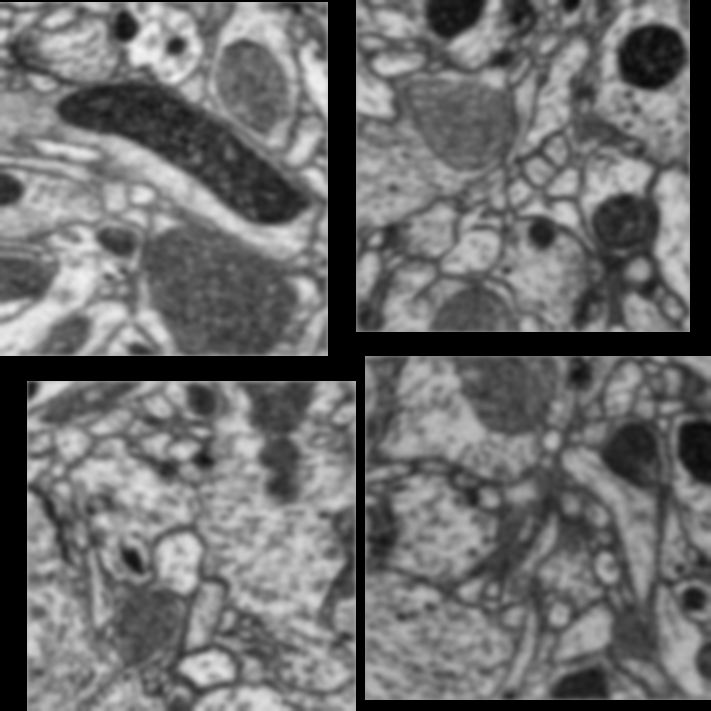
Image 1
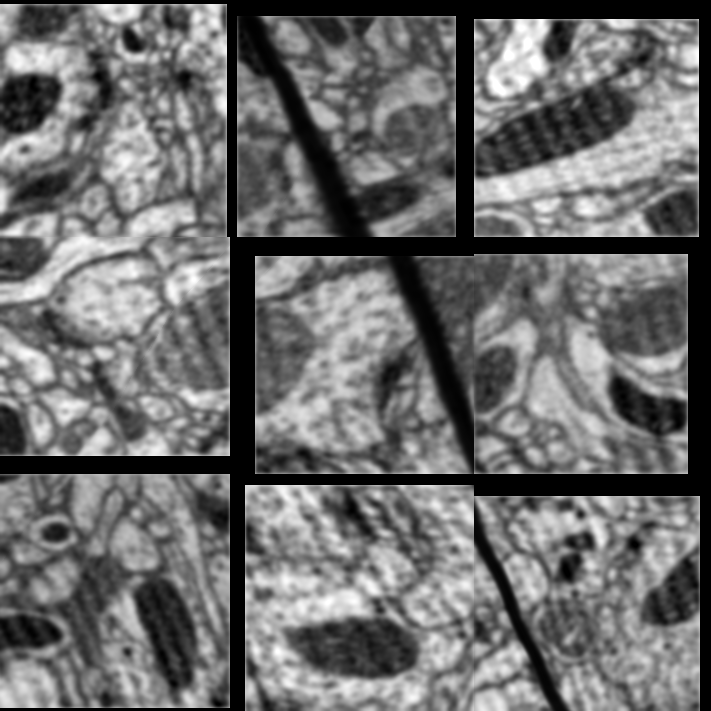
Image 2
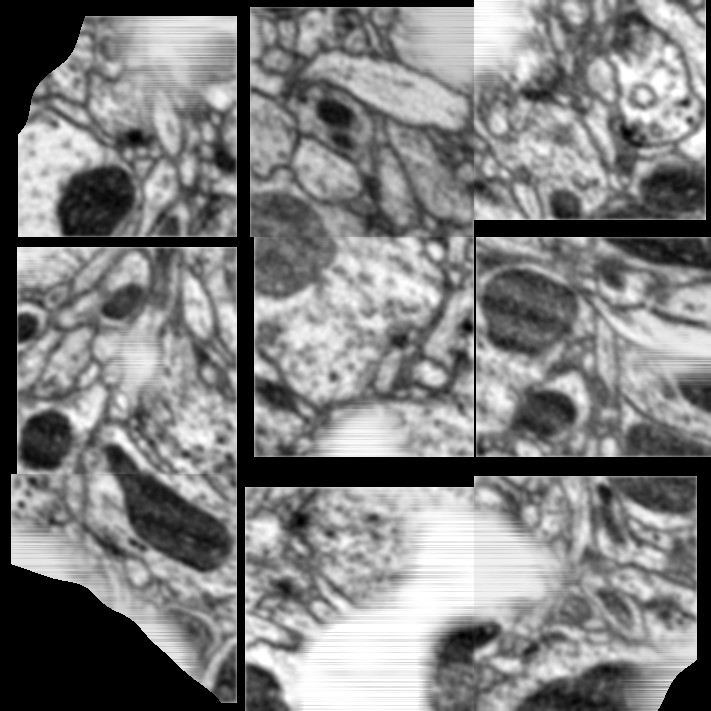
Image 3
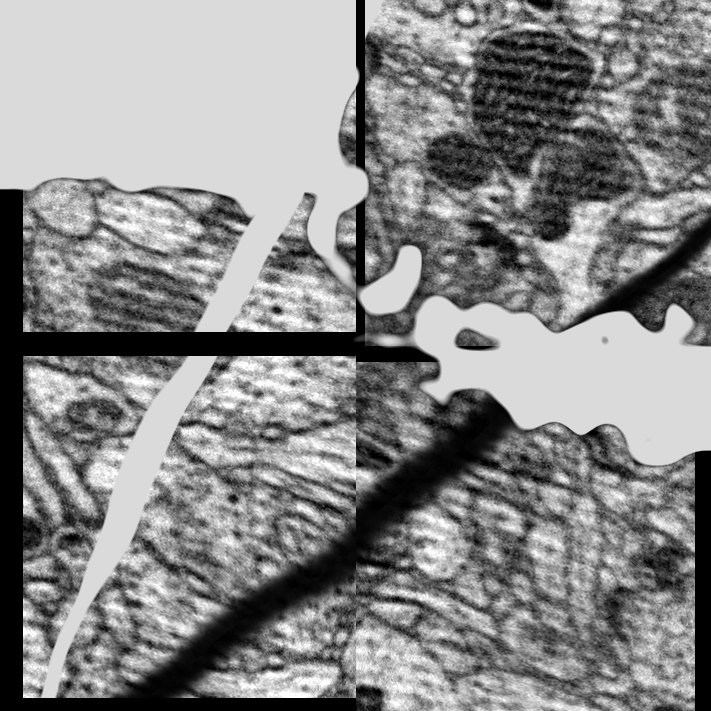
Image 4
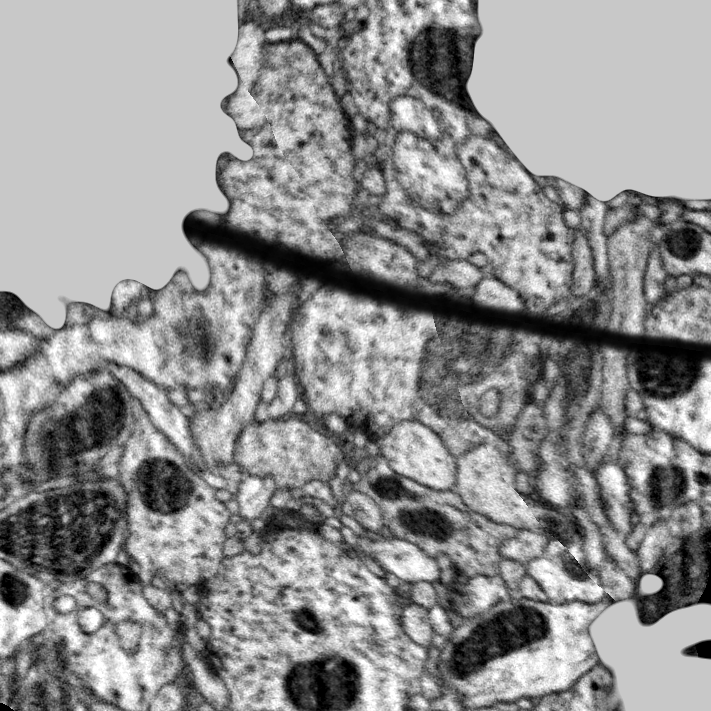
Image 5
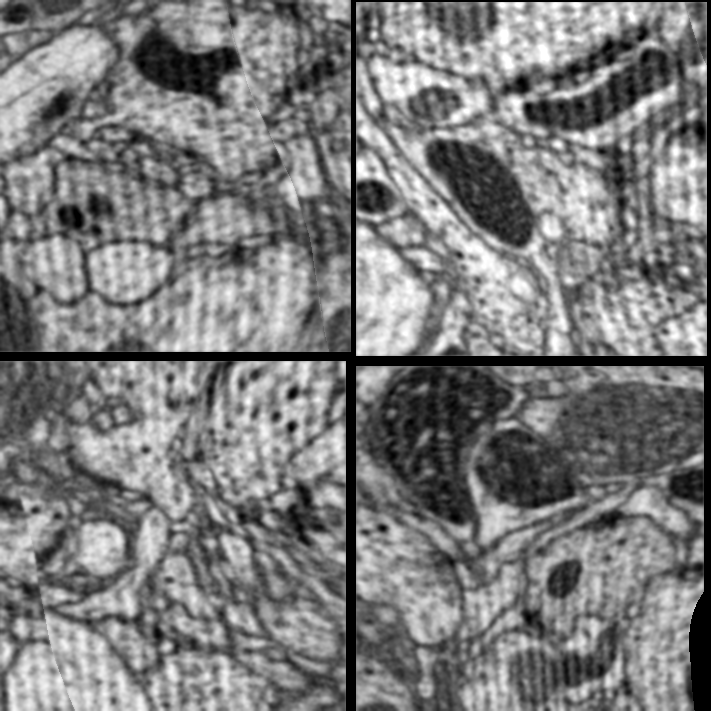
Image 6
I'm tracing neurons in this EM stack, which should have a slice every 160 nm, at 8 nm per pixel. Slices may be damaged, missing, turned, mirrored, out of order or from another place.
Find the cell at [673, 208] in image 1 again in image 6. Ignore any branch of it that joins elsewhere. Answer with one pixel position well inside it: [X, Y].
[24, 108]

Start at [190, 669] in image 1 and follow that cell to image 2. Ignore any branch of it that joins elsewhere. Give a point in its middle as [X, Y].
[510, 658]

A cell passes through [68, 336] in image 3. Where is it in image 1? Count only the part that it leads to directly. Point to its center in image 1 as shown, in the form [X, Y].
[591, 632]

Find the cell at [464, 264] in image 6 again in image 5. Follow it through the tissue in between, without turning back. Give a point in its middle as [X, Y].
[433, 41]

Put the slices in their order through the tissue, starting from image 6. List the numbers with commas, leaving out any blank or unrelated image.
6, 4, 5, 3, 2, 1

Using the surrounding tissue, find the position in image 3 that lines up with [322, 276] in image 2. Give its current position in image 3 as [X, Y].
[365, 223]

